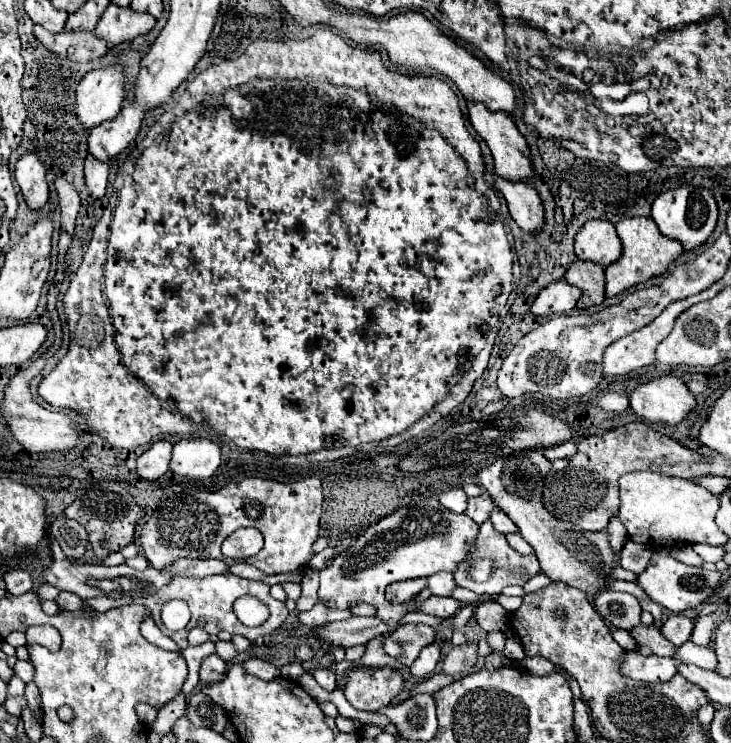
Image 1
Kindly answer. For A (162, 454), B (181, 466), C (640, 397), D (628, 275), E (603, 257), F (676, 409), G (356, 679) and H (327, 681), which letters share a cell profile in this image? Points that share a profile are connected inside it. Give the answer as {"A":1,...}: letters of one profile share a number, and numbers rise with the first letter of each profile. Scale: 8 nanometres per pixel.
{"A":1,"B":2,"C":3,"D":4,"E":5,"F":3,"G":6,"H":7}

